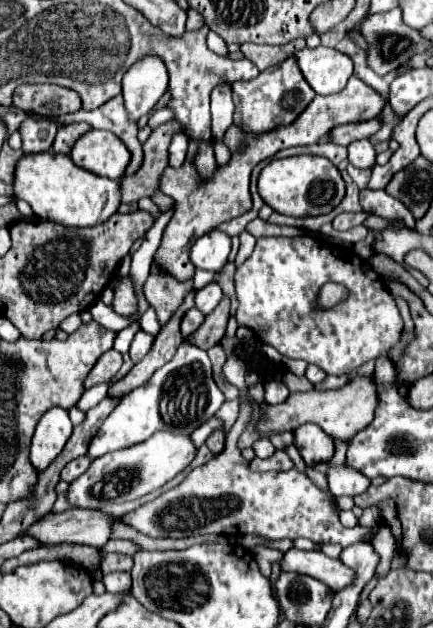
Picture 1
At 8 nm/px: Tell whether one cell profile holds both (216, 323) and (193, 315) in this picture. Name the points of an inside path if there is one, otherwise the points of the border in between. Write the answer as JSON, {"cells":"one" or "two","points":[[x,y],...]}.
{"cells":"two","points":[[185,339],[186,337],[192,335],[192,333],[195,333],[200,328],[200,325],[202,325],[202,323],[204,322],[205,316]]}

